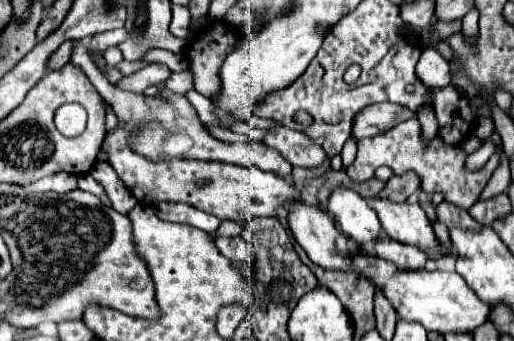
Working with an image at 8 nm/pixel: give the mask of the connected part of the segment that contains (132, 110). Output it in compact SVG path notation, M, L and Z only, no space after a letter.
M72 40L74 48L72 48L72 58L70 62L84 70L84 74L88 76L88 80L94 84L94 88L98 90L98 94L108 102L112 104L116 116L118 116L118 122L124 124L124 128L130 128L134 130L138 124L142 124L142 132L138 132L134 138L132 138L132 148L138 150L140 154L144 154L146 158L150 160L170 160L170 158L194 158L194 160L216 160L216 162L228 162L228 164L240 164L240 166L256 166L260 170L266 170L266 172L280 172L284 174L286 180L290 180L290 174L292 174L292 166L274 154L272 148L260 144L260 142L236 142L236 144L230 144L230 142L222 142L222 140L216 140L212 138L208 132L206 132L206 126L198 120L198 116L194 114L194 108L190 106L190 102L172 92L170 88L166 88L166 84L160 86L160 96L139 96L135 93L115 88L106 76L100 74L100 70L96 68L96 64L90 60L90 54L88 50L84 50L84 44L80 40Z

